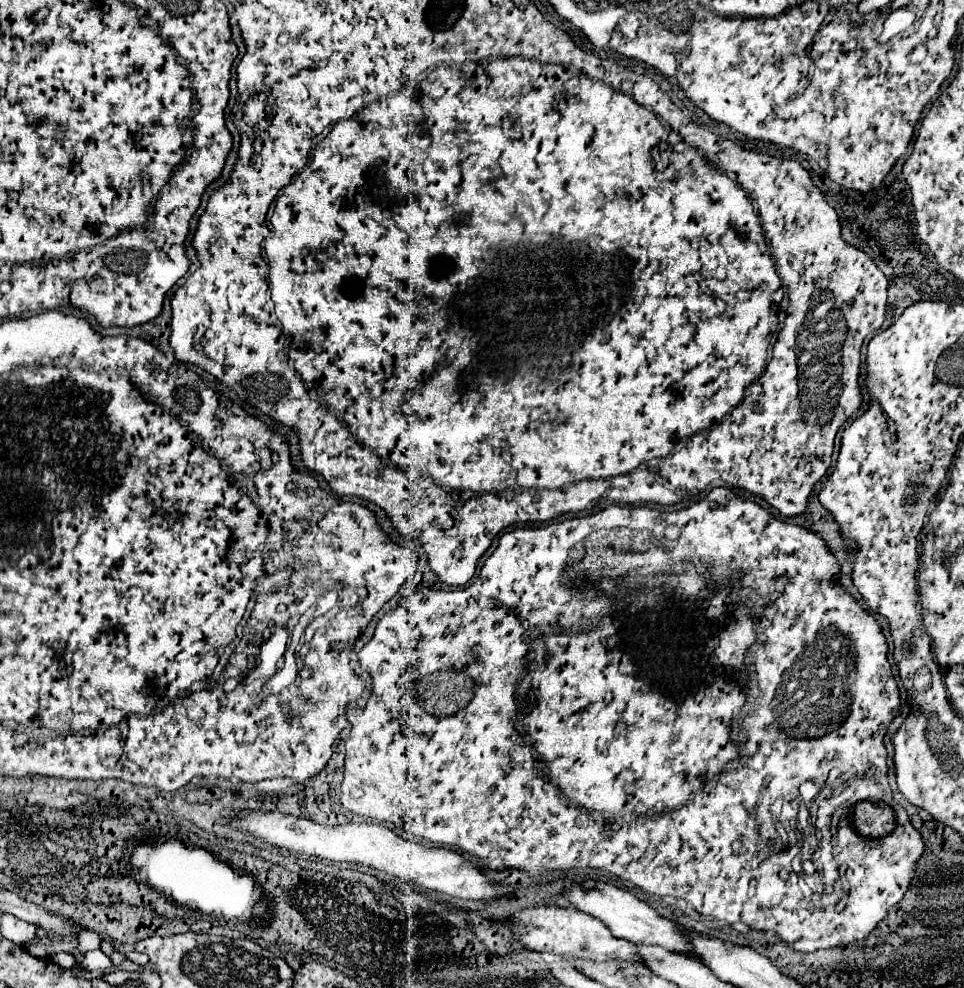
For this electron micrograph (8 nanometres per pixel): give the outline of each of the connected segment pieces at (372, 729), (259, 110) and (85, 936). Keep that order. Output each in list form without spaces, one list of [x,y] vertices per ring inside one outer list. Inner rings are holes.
[[[716,487],[716,489],[712,489],[712,491],[710,491],[710,493],[708,493],[708,495],[706,495],[706,497],[704,497],[704,499],[702,499],[702,501],[700,501],[700,503],[696,503],[696,505],[692,505],[692,507],[690,507],[690,509],[682,509],[682,511],[676,511],[676,513],[664,513],[664,511],[660,511],[660,509],[659,509],[659,508],[657,508],[657,507],[654,507],[654,508],[653,508],[653,507],[652,507],[652,506],[651,506],[651,507],[650,507],[650,506],[649,506],[649,505],[646,505],[646,506],[638,506],[638,507],[636,507],[636,506],[634,506],[634,507],[618,507],[618,505],[610,505],[610,507],[606,507],[606,509],[604,509],[604,511],[600,511],[600,513],[594,513],[594,515],[584,515],[584,517],[578,517],[578,519],[572,519],[572,521],[564,521],[564,523],[558,523],[558,525],[548,525],[548,527],[540,527],[540,529],[514,529],[514,531],[508,531],[508,533],[504,533],[504,535],[502,535],[502,537],[500,537],[500,543],[498,543],[498,547],[496,547],[496,551],[494,551],[494,553],[492,553],[492,555],[490,555],[490,557],[488,557],[488,559],[486,559],[486,561],[484,561],[484,565],[482,565],[482,571],[480,571],[480,575],[478,575],[478,579],[474,579],[474,583],[472,583],[472,585],[470,585],[470,587],[466,587],[466,589],[458,589],[458,591],[436,591],[436,589],[430,589],[430,587],[426,587],[426,589],[420,589],[420,591],[418,591],[418,593],[416,593],[416,595],[412,595],[412,597],[408,597],[408,601],[406,601],[406,603],[402,603],[402,605],[398,605],[398,607],[394,607],[394,609],[392,609],[392,611],[390,611],[390,613],[386,613],[386,615],[384,615],[384,617],[382,617],[382,619],[380,619],[380,621],[378,621],[378,625],[376,625],[376,633],[374,633],[374,637],[372,637],[372,641],[370,641],[370,643],[366,643],[366,645],[364,645],[364,647],[362,647],[362,649],[360,649],[360,653],[358,653],[358,659],[360,659],[360,663],[362,663],[362,667],[364,667],[364,669],[366,669],[366,671],[368,671],[368,673],[370,673],[370,677],[372,677],[372,683],[374,683],[374,685],[372,685],[372,695],[370,695],[370,699],[368,699],[368,701],[366,701],[366,707],[364,707],[364,709],[362,709],[362,711],[360,711],[360,713],[358,713],[358,717],[356,717],[356,719],[354,719],[354,725],[352,725],[352,731],[350,731],[350,739],[348,739],[348,743],[346,743],[346,759],[344,759],[344,781],[342,781],[342,805],[344,805],[344,807],[346,807],[346,809],[348,809],[348,811],[350,811],[350,813],[356,813],[356,815],[364,815],[364,817],[370,817],[370,819],[376,819],[376,821],[390,821],[390,823],[394,823],[394,825],[396,825],[396,827],[402,827],[402,829],[406,829],[406,831],[408,831],[408,833],[410,833],[410,835],[414,835],[414,837],[420,837],[420,839],[426,839],[426,841],[432,841],[432,843],[436,843],[436,845],[442,845],[442,847],[456,847],[456,849],[460,849],[460,851],[462,851],[462,853],[468,853],[468,855],[472,855],[472,857],[476,857],[476,859],[480,859],[480,863],[482,863],[482,865],[484,865],[484,867],[488,867],[488,869],[498,869],[498,871],[500,871],[500,869],[512,869],[512,867],[514,867],[514,869],[522,869],[522,871],[528,871],[528,873],[530,873],[530,875],[542,875],[542,873],[546,873],[546,871],[550,871],[550,869],[568,869],[568,867],[600,867],[600,869],[608,869],[608,871],[612,871],[612,865],[614,865],[614,861],[616,861],[616,875],[618,875],[618,877],[622,877],[622,879],[626,879],[626,881],[630,881],[630,883],[634,883],[634,885],[636,885],[636,887],[640,887],[640,889],[642,889],[642,891],[646,891],[646,893],[652,893],[652,895],[660,895],[660,897],[664,897],[664,895],[672,895],[672,897],[680,897],[680,899],[686,899],[686,901],[688,901],[688,903],[690,903],[690,905],[692,905],[692,907],[694,907],[694,909],[696,909],[696,911],[698,911],[698,913],[700,913],[700,915],[710,915],[710,917],[716,917],[716,919],[722,919],[722,921],[728,921],[728,923],[736,923],[736,921],[742,921],[742,923],[746,923],[746,925],[748,925],[748,927],[750,927],[750,929],[762,929],[762,931],[774,931],[774,933],[776,933],[776,935],[778,935],[778,937],[780,937],[780,939],[784,939],[784,941],[786,941],[786,943],[788,943],[788,945],[790,945],[790,947],[792,947],[792,949],[796,949],[796,951],[816,951],[816,949],[826,949],[826,947],[836,947],[836,945],[842,945],[842,943],[850,943],[850,941],[856,941],[856,939],[864,939],[864,937],[866,937],[866,935],[868,935],[868,933],[870,933],[870,931],[872,931],[872,929],[874,929],[874,927],[876,927],[876,923],[878,923],[878,921],[880,921],[880,919],[882,919],[882,917],[886,917],[886,913],[888,913],[888,909],[890,909],[890,907],[892,907],[892,905],[894,905],[894,903],[898,903],[898,901],[900,901],[900,899],[902,899],[902,897],[904,897],[904,893],[906,893],[906,889],[908,889],[908,885],[910,885],[910,879],[912,879],[912,875],[914,875],[914,865],[916,865],[916,861],[918,861],[918,857],[920,857],[920,855],[922,855],[922,851],[924,851],[924,841],[922,841],[922,837],[920,837],[920,833],[918,833],[918,831],[916,831],[916,829],[914,829],[914,827],[912,827],[912,825],[910,825],[910,821],[908,821],[908,815],[906,815],[906,813],[902,813],[902,815],[896,815],[896,827],[894,827],[894,831],[892,831],[892,833],[890,833],[890,835],[886,835],[886,837],[878,837],[878,839],[866,839],[866,837],[854,837],[854,887],[852,887],[852,885],[850,885],[850,891],[848,891],[848,899],[846,899],[846,905],[844,905],[844,909],[842,909],[842,911],[838,911],[838,913],[836,913],[836,911],[835,911],[835,905],[836,905],[836,900],[837,900],[837,898],[836,898],[836,896],[839,896],[839,894],[838,894],[838,893],[839,893],[839,892],[838,892],[838,891],[837,891],[837,892],[835,892],[835,893],[831,893],[831,894],[826,894],[826,893],[822,893],[822,894],[819,894],[819,893],[814,893],[814,894],[813,894],[813,895],[812,895],[812,897],[810,897],[810,899],[806,899],[806,897],[804,897],[804,893],[802,893],[802,891],[801,891],[801,890],[800,890],[800,887],[799,887],[799,886],[798,886],[798,881],[799,881],[799,880],[797,880],[797,882],[796,882],[796,879],[798,879],[798,875],[796,875],[796,873],[794,873],[794,871],[792,871],[792,865],[790,865],[790,861],[792,861],[792,857],[794,857],[794,855],[796,855],[796,853],[798,853],[798,851],[800,851],[800,847],[798,847],[798,845],[796,845],[796,837],[794,837],[794,831],[792,831],[792,823],[794,823],[794,819],[796,819],[796,811],[798,811],[798,805],[800,805],[800,793],[799,793],[799,787],[800,787],[800,785],[801,785],[801,784],[802,784],[802,783],[804,783],[804,782],[805,782],[805,781],[806,781],[806,780],[804,780],[804,779],[808,779],[808,780],[812,780],[812,781],[815,781],[815,780],[816,780],[816,782],[817,782],[817,783],[818,783],[818,779],[814,779],[814,778],[813,778],[813,777],[812,777],[812,776],[811,776],[811,773],[812,773],[812,770],[813,770],[813,773],[815,773],[815,772],[817,772],[817,770],[818,770],[818,761],[819,761],[819,759],[822,759],[822,761],[826,761],[826,760],[827,760],[827,759],[828,759],[828,760],[829,760],[829,759],[830,759],[830,760],[831,760],[831,759],[832,759],[832,758],[833,758],[833,757],[832,757],[832,756],[830,756],[830,757],[828,757],[828,756],[826,756],[826,755],[835,755],[835,753],[840,753],[840,751],[842,751],[842,753],[850,753],[850,755],[852,755],[852,757],[854,757],[854,759],[850,759],[850,761],[848,761],[848,763],[850,763],[850,767],[852,767],[852,769],[854,769],[854,771],[866,771],[866,773],[868,773],[868,775],[872,775],[872,777],[874,777],[874,779],[876,779],[876,781],[880,781],[880,779],[881,779],[881,778],[883,778],[883,777],[885,777],[885,776],[886,776],[886,774],[887,774],[887,771],[888,771],[888,765],[886,765],[886,747],[884,747],[884,745],[882,745],[882,739],[884,739],[884,735],[886,735],[886,729],[888,729],[888,723],[890,723],[890,721],[892,721],[892,719],[894,719],[894,717],[896,717],[896,715],[898,715],[898,713],[900,713],[900,707],[898,707],[898,705],[900,705],[900,697],[898,697],[898,687],[896,687],[896,681],[894,681],[894,675],[892,675],[892,667],[890,667],[890,663],[888,663],[888,645],[886,645],[886,639],[884,639],[884,635],[882,635],[882,629],[880,629],[880,625],[878,625],[878,623],[876,623],[876,619],[874,619],[874,617],[870,617],[870,615],[868,615],[868,613],[866,613],[866,611],[864,611],[864,607],[862,607],[862,605],[858,605],[858,603],[856,603],[856,601],[854,601],[854,597],[852,597],[852,595],[848,595],[848,593],[846,593],[846,591],[844,591],[844,589],[842,589],[842,585],[840,585],[840,581],[838,581],[838,579],[836,579],[836,577],[838,577],[838,575],[836,575],[836,573],[838,573],[838,571],[840,571],[840,567],[838,567],[838,561],[836,561],[836,559],[834,559],[834,555],[832,555],[832,553],[830,553],[830,551],[828,551],[828,547],[826,547],[826,543],[824,543],[824,541],[822,541],[822,539],[820,539],[820,537],[818,537],[818,535],[814,535],[814,533],[810,533],[810,531],[806,531],[806,529],[802,529],[802,527],[798,527],[798,525],[792,525],[792,523],[786,523],[786,521],[778,521],[778,519],[776,519],[776,517],[774,517],[774,515],[772,515],[772,513],[768,513],[768,511],[764,511],[764,509],[762,509],[762,507],[760,507],[760,505],[756,505],[756,503],[752,503],[752,501],[744,501],[744,499],[740,499],[740,497],[736,497],[736,495],[734,495],[734,493],[732,493],[732,491],[730,491],[730,489],[728,489],[728,487]],[[686,557],[694,557],[694,565],[698,565],[698,563],[702,563],[702,565],[706,565],[706,567],[722,567],[722,566],[723,566],[723,567],[726,567],[726,568],[727,568],[727,570],[728,570],[728,575],[730,575],[730,583],[732,583],[732,587],[734,587],[734,589],[746,589],[746,587],[750,587],[750,589],[754,589],[754,591],[756,591],[756,593],[758,593],[758,595],[760,595],[760,597],[762,597],[762,599],[768,599],[768,601],[764,601],[764,605],[762,605],[762,607],[760,607],[760,609],[758,609],[758,613],[756,613],[756,623],[758,623],[758,627],[756,627],[756,631],[758,631],[758,641],[756,641],[756,633],[752,633],[752,629],[754,629],[754,621],[752,621],[752,619],[748,619],[748,611],[746,611],[746,609],[742,609],[742,607],[740,607],[740,599],[738,599],[738,595],[740,595],[740,593],[738,593],[738,591],[732,591],[732,589],[730,589],[730,585],[724,585],[724,583],[716,583],[716,581],[722,581],[722,577],[712,577],[712,575],[710,575],[710,573],[708,573],[708,571],[706,571],[706,573],[698,573],[698,571],[696,571],[696,569],[694,569],[694,565],[692,565],[692,563],[690,563],[690,561],[686,561]],[[684,561],[686,561],[686,567],[688,567],[688,569],[686,569],[686,571],[684,571],[684,573],[682,573],[682,575],[674,575],[674,571],[682,571],[682,569],[684,569]],[[600,593],[606,593],[606,601],[604,601],[604,603],[602,603],[602,605],[606,605],[606,607],[604,607],[604,609],[596,609],[596,613],[588,613],[588,603],[592,603],[592,599],[594,599],[594,595],[600,595]],[[600,621],[616,621],[616,635],[612,635],[612,633],[614,633],[614,631],[612,631],[612,625],[610,625],[610,623],[602,623],[602,625],[598,625],[598,623],[600,623]],[[532,631],[536,631],[536,635],[542,635],[542,637],[540,637],[540,639],[538,639],[538,641],[534,641],[534,645],[532,645],[532,659],[530,659],[530,665],[526,665],[526,663],[528,663],[528,637],[530,637],[530,633],[532,633]],[[754,641],[756,641],[756,661],[754,661],[754,671],[756,671],[756,677],[758,677],[758,695],[756,695],[756,697],[752,697],[752,699],[750,699],[750,702],[749,702],[749,703],[747,703],[747,711],[746,711],[746,712],[745,712],[745,713],[744,713],[744,718],[743,718],[743,724],[742,724],[742,732],[743,732],[743,733],[744,733],[744,734],[745,734],[745,735],[744,735],[744,738],[742,738],[742,741],[740,741],[740,759],[736,759],[736,757],[738,757],[738,747],[736,747],[736,743],[738,743],[738,739],[740,739],[740,719],[742,719],[742,707],[744,707],[744,703],[746,703],[746,695],[744,695],[744,683],[746,683],[746,679],[748,679],[748,673],[750,673],[750,665],[752,665],[752,657],[750,657],[750,655],[748,655],[748,651],[750,651],[750,647],[752,647],[752,643],[754,643]],[[532,747],[534,747],[534,749],[536,749],[536,753],[538,753],[538,755],[540,755],[540,759],[542,759],[542,761],[546,761],[546,771],[548,771],[548,775],[556,775],[556,783],[560,783],[560,789],[562,789],[562,791],[564,791],[564,793],[566,793],[566,795],[568,795],[568,799],[572,799],[572,803],[568,803],[568,799],[566,799],[566,795],[564,795],[564,793],[562,793],[562,791],[560,791],[560,789],[558,789],[558,787],[556,787],[556,785],[552,785],[552,783],[550,783],[550,779],[548,779],[548,775],[536,775],[536,759],[534,759],[534,753],[532,753]],[[712,775],[720,775],[720,777],[718,777],[718,781],[716,781],[716,785],[714,785],[714,787],[712,787],[712,791],[708,791],[708,793],[706,793],[706,791],[700,791],[700,789],[702,789],[702,787],[704,787],[704,785],[706,785],[706,783],[708,783],[708,781],[712,781]],[[586,807],[592,807],[592,809],[594,809],[594,811],[600,811],[600,813],[606,813],[606,815],[616,815],[616,817],[620,817],[620,815],[628,815],[628,813],[632,813],[632,815],[641,815],[641,816],[637,816],[637,817],[635,817],[635,818],[633,818],[633,819],[632,819],[632,820],[631,820],[631,821],[630,821],[630,822],[626,822],[626,823],[625,823],[625,824],[624,824],[624,825],[623,825],[623,827],[622,827],[622,828],[621,828],[621,829],[620,829],[620,830],[619,830],[619,831],[614,831],[614,833],[613,833],[613,834],[611,834],[611,837],[608,837],[608,836],[606,836],[606,835],[605,835],[605,833],[604,833],[604,826],[605,826],[605,823],[603,823],[603,822],[601,822],[601,821],[596,821],[596,819],[594,819],[594,818],[593,818],[593,816],[592,816],[592,815],[591,815],[591,812],[590,812],[590,809],[586,809]],[[644,811],[670,811],[670,813],[652,813],[652,815],[642,815],[642,813],[644,813]]]
[[[263,93],[253,94],[245,103],[243,108],[243,119],[247,125],[256,127],[265,118],[262,114],[265,111],[265,96]]]
[[[82,931],[80,937],[78,937],[80,945],[78,945],[78,951],[86,953],[86,951],[92,951],[92,949],[98,949],[100,947],[100,937],[96,933],[90,933],[90,931]]]

